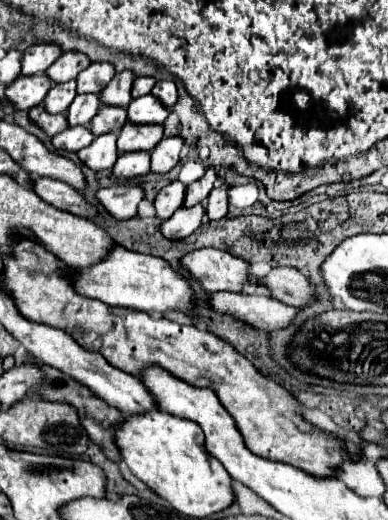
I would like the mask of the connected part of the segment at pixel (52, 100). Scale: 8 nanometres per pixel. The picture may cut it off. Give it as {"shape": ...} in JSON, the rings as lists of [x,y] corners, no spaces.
{"shape":[[[64,82],[64,84],[56,84],[50,88],[50,92],[44,98],[44,108],[50,114],[64,114],[68,110],[68,106],[72,104],[76,96],[76,82]]]}

